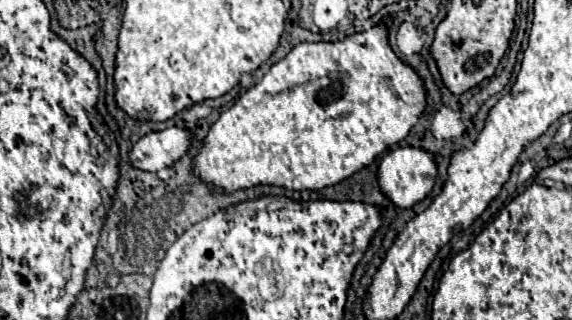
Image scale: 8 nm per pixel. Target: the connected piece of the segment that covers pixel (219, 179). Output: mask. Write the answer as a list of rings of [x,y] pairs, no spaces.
[[[386,24],[376,26],[368,32],[362,34],[352,34],[340,42],[304,42],[298,44],[290,50],[290,54],[286,58],[282,58],[280,62],[276,62],[262,78],[262,82],[254,84],[254,88],[250,88],[230,110],[222,112],[220,118],[210,126],[200,152],[194,156],[192,160],[192,174],[196,178],[200,178],[202,182],[206,182],[208,186],[214,186],[214,190],[222,192],[222,194],[232,194],[236,190],[242,188],[254,188],[254,186],[278,186],[278,188],[286,188],[286,190],[322,190],[326,186],[334,186],[340,180],[352,176],[354,172],[358,172],[360,168],[368,166],[374,162],[376,156],[380,156],[382,152],[386,152],[390,146],[398,144],[400,140],[404,140],[410,132],[410,128],[418,122],[422,110],[426,106],[426,92],[422,86],[422,80],[416,76],[416,72],[412,68],[408,68],[406,64],[402,64],[396,54],[392,52],[392,48],[388,46],[388,32],[386,32]]]

